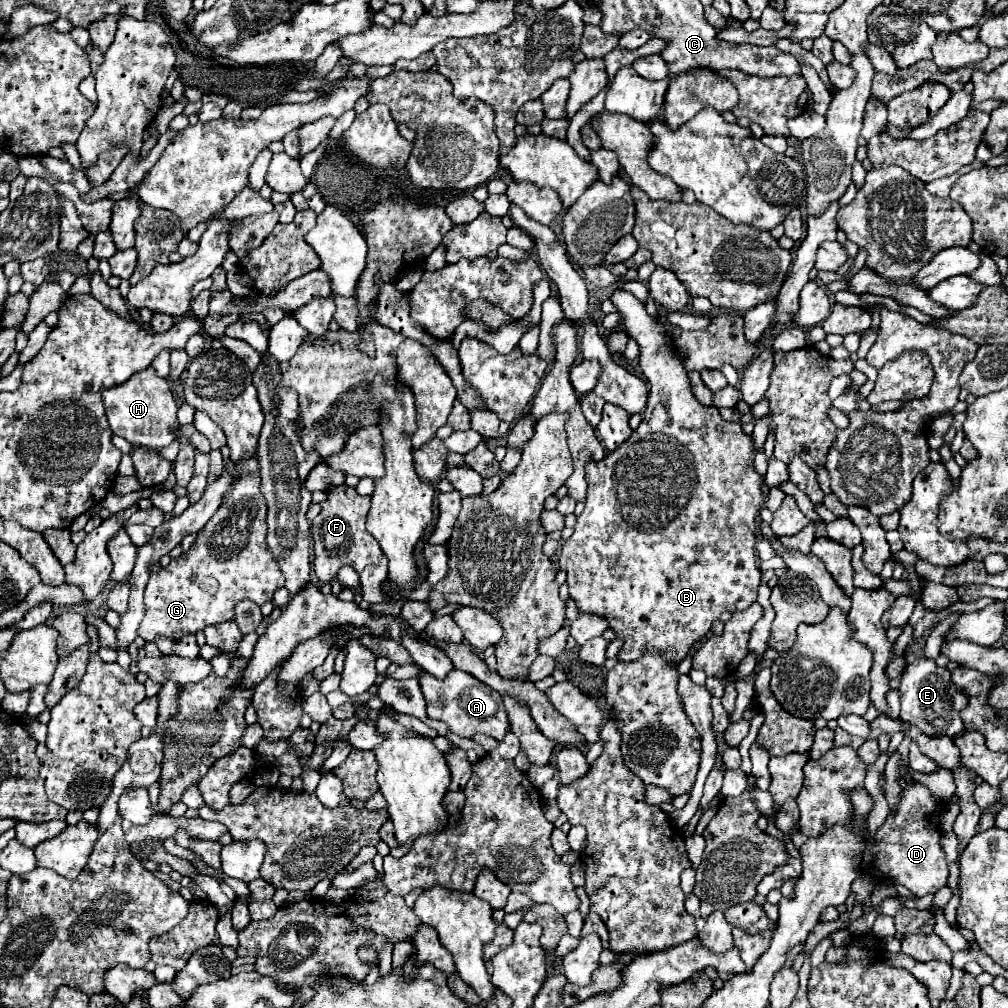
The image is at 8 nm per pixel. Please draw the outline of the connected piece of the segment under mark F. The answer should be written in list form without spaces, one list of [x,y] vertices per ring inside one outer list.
[[[340,484],[338,488],[330,488],[326,492],[326,500],[320,504],[322,512],[316,516],[312,524],[314,538],[314,574],[320,582],[334,582],[336,574],[342,566],[352,566],[360,576],[362,598],[370,603],[384,603],[384,594],[380,584],[388,576],[388,560],[366,530],[366,516],[370,510],[370,496],[360,496],[356,488]]]

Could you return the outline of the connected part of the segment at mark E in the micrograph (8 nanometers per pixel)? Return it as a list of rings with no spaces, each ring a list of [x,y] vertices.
[[[918,658],[908,664],[906,672],[902,674],[902,684],[898,688],[902,712],[900,720],[918,726],[924,734],[938,736],[958,736],[964,730],[964,722],[960,720],[960,712],[968,706],[968,696],[952,684],[952,672],[946,666],[938,666],[930,658]]]

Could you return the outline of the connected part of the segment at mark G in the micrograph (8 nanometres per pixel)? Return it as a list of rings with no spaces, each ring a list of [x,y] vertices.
[[[242,474],[236,480],[234,488],[224,496],[218,512],[198,532],[192,548],[178,560],[172,560],[170,568],[162,568],[160,564],[152,566],[150,580],[144,592],[146,614],[138,628],[138,634],[146,642],[152,642],[156,634],[162,634],[166,638],[182,638],[184,634],[196,634],[210,624],[232,620],[236,602],[248,598],[260,606],[264,602],[272,602],[274,592],[284,586],[284,576],[266,546],[266,500],[260,494],[258,486],[260,474]]]

